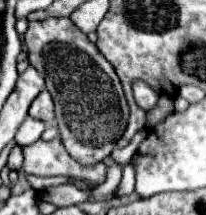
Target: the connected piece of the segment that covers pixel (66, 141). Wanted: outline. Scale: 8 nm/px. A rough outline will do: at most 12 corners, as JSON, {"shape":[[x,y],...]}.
{"shape":[[70,18],[24,42],[66,152],[110,156],[128,124],[112,64]]}

